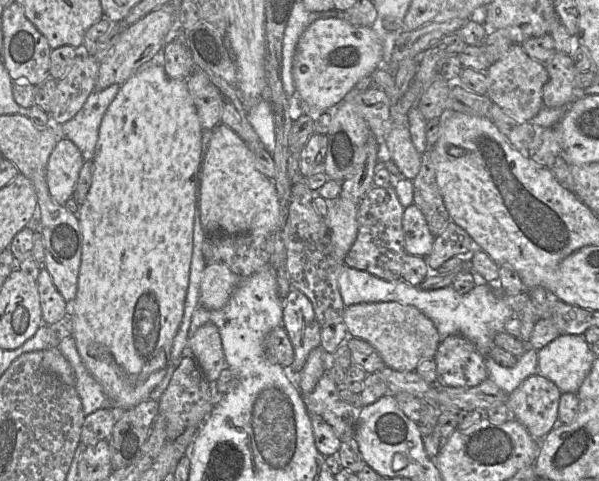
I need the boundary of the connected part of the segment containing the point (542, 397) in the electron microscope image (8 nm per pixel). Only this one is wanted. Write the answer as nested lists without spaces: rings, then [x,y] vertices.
[[[536,373],[513,390],[507,399],[511,418],[520,422],[536,440],[542,440],[557,426],[562,392],[548,378]]]

